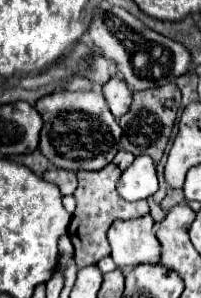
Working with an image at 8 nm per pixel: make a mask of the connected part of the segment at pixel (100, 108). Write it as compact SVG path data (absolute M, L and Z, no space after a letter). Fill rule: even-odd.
M60 91L38 99L36 109L44 121L38 149L54 165L68 171L98 171L118 153L120 125L110 113L104 95L96 91Z

